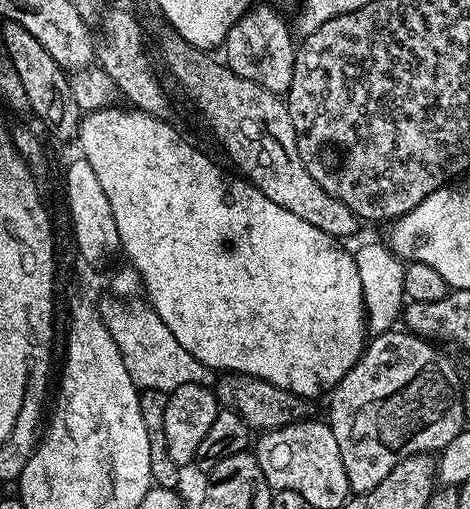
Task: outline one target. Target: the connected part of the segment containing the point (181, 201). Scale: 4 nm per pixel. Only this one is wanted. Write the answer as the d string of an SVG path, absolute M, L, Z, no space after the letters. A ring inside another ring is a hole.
M106 107L100 111L89 111L82 116L79 125L79 134L77 136L77 144L81 150L82 158L89 161L89 165L93 165L93 173L97 177L98 184L101 185L101 189L105 191L105 197L109 199L109 209L113 209L113 221L117 221L117 237L119 238L119 245L122 254L127 254L127 263L133 268L134 272L138 275L138 282L141 284L142 290L147 290L146 302L150 308L155 311L157 317L161 319L169 327L169 333L173 336L197 359L197 361L203 363L203 366L207 369L212 367L221 367L220 370L229 373L238 373L240 375L252 375L258 379L265 380L266 383L271 383L274 387L280 387L283 391L290 391L292 395L302 397L304 399L311 399L314 395L319 395L330 392L341 381L341 377L345 377L345 373L349 373L349 369L353 369L353 365L364 353L365 350L365 338L363 334L368 334L368 324L365 322L365 304L364 304L364 292L365 284L363 285L364 277L361 274L361 270L355 263L354 254L349 250L346 251L346 246L340 245L336 240L332 239L330 235L321 233L321 229L317 229L313 225L309 225L309 221L301 221L301 217L297 217L297 213L289 213L289 209L285 209L281 205L277 205L273 201L269 201L269 197L265 197L265 193L261 193L258 189L248 183L246 179L242 177L234 177L230 179L209 156L203 151L198 151L191 143L186 143L177 132L170 126L172 125L168 120L158 119L152 115L146 115L143 111L136 111L134 109L126 109L127 111L121 111L119 107Z

